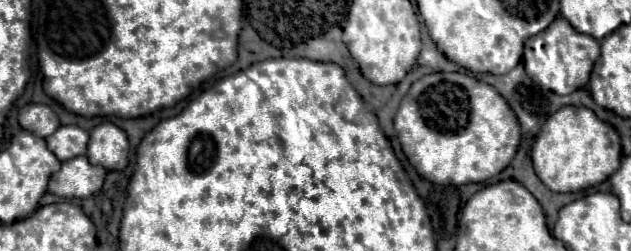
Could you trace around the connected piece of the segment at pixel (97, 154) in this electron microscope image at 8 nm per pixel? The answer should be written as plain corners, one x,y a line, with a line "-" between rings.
102,123
90,131
86,155
90,163
100,165
106,171
122,171
128,165
128,149
128,137
120,127

